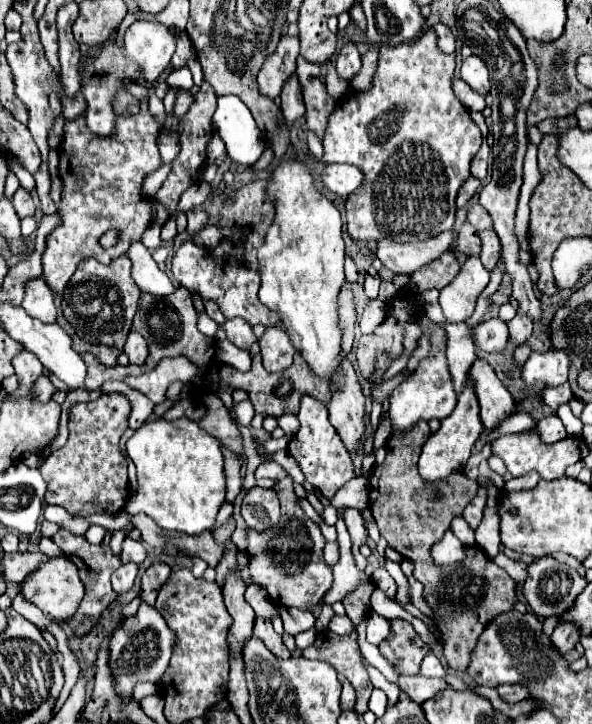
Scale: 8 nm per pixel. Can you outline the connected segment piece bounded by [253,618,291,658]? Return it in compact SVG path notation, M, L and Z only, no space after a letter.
M257 618L257 620L255 620L253 636L257 636L277 658L289 658L289 656L291 656L291 652L289 652L287 646L283 644L281 636L273 630L269 618Z

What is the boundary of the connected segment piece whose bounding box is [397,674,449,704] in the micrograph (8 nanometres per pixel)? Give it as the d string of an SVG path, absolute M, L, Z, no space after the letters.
M421 674L409 676L409 678L399 678L399 688L405 690L415 702L425 702L429 698L435 698L439 692L449 688L449 684L443 678L425 678Z

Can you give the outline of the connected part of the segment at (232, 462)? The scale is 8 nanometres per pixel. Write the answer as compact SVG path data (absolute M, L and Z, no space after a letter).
M221 446L221 452L223 452L223 458L225 458L225 480L227 480L225 502L235 502L235 498L241 492L241 482L243 482L243 478L241 478L241 460L233 450L229 450L225 446Z

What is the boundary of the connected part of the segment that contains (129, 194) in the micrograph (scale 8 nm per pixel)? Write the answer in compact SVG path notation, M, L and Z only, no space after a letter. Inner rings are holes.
M147 98L139 100L139 114L115 116L115 130L109 138L89 132L85 124L85 114L77 116L75 120L67 120L63 130L65 130L63 144L59 148L59 176L63 180L63 194L61 194L61 202L57 204L57 214L61 218L61 224L47 236L45 252L43 252L43 278L49 284L49 288L55 292L63 292L73 272L77 270L77 264L83 258L93 256L101 264L109 264L111 260L127 254L131 242L141 240L141 234L151 224L151 200L141 194L141 186L147 174L155 172L163 164L157 148L161 126L157 118L149 112ZM111 228L119 230L119 242L113 248L101 248L99 238Z

